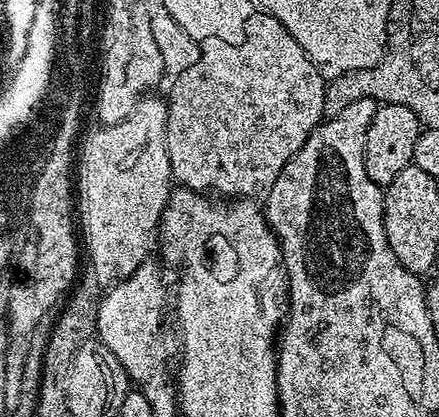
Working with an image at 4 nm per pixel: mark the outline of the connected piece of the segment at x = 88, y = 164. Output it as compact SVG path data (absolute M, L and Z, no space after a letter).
M146 96L138 102L137 107L131 112L131 116L127 116L122 122L114 122L112 124L102 125L102 130L97 130L85 143L82 144L81 150L79 146L79 166L81 162L81 178L79 174L79 189L75 194L75 214L79 219L79 234L83 239L83 250L89 253L87 266L95 270L96 279L102 288L108 288L114 282L122 282L124 278L130 278L135 272L135 268L139 268L150 257L149 254L149 237L158 233L161 225L161 214L165 210L165 205L169 203L169 195L175 186L175 179L171 172L171 160L167 152L167 144L165 143L165 125L167 124L167 102L164 97L153 98L154 96Z

